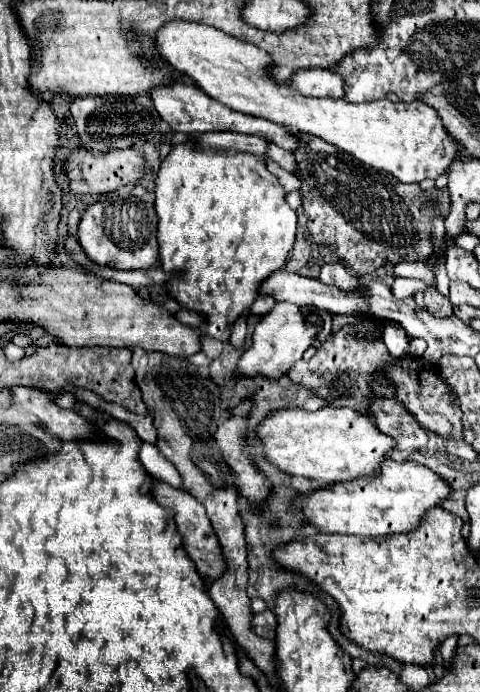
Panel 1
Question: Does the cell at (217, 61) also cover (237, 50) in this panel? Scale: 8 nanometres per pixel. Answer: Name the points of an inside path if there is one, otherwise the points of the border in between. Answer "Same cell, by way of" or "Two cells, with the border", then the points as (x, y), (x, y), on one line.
Same cell, by way of (222, 56)

